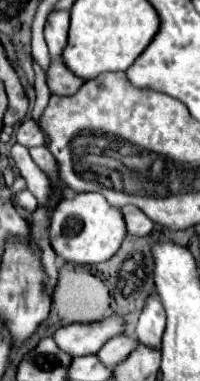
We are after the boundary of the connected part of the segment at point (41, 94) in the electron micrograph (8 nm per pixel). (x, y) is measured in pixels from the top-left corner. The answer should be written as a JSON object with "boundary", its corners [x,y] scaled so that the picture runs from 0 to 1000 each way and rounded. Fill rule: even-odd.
{"boundary":[[[170,168],[170,184],[180,184],[180,268],[170,268],[170,289],[160,289],[160,310],[180,325],[200,325],[200,304],[240,273],[240,257],[250,257],[250,236],[230,226],[230,205],[220,205],[220,189],[190,168]]]}

